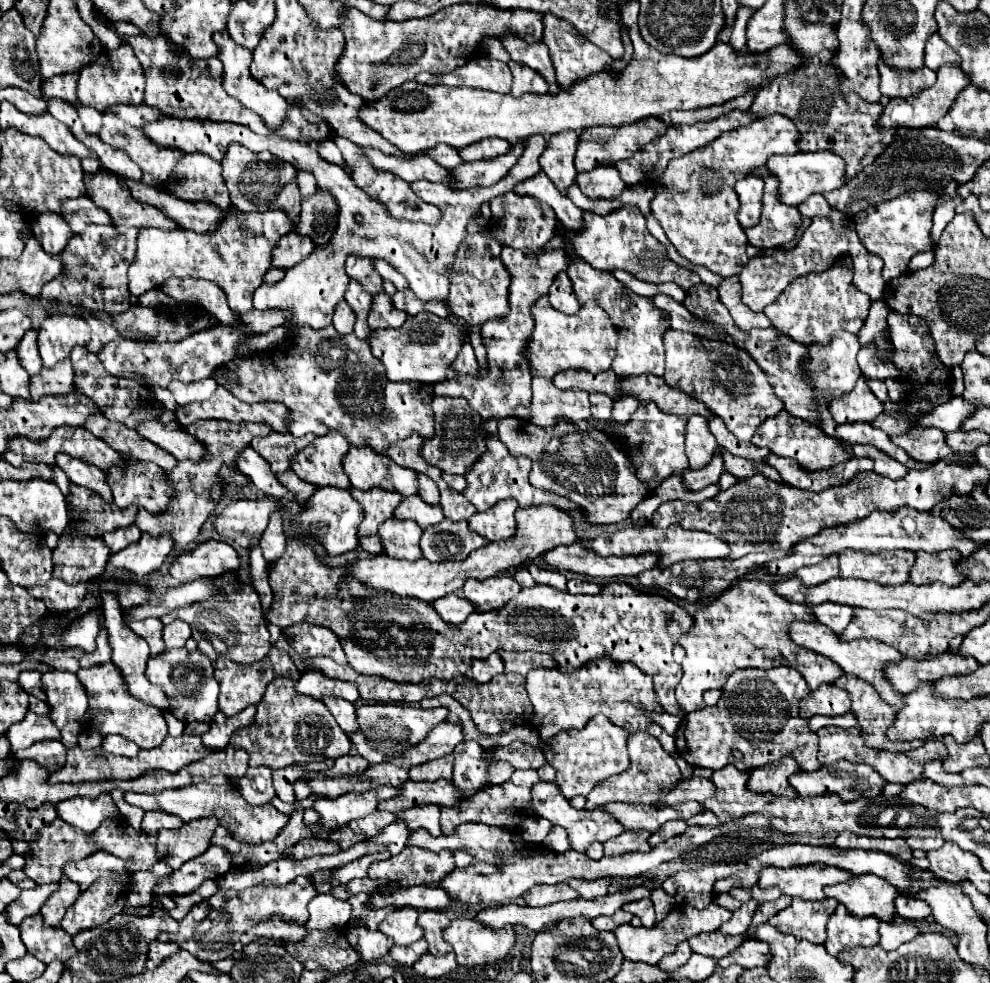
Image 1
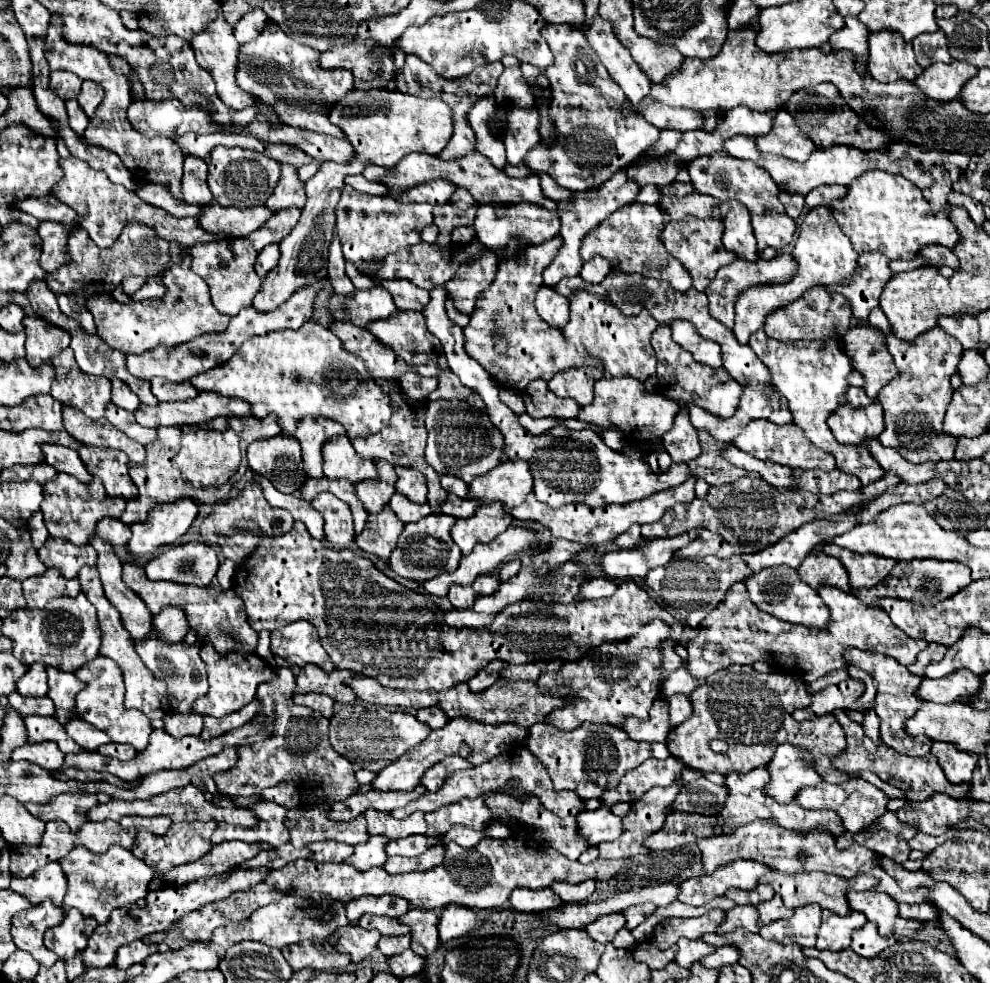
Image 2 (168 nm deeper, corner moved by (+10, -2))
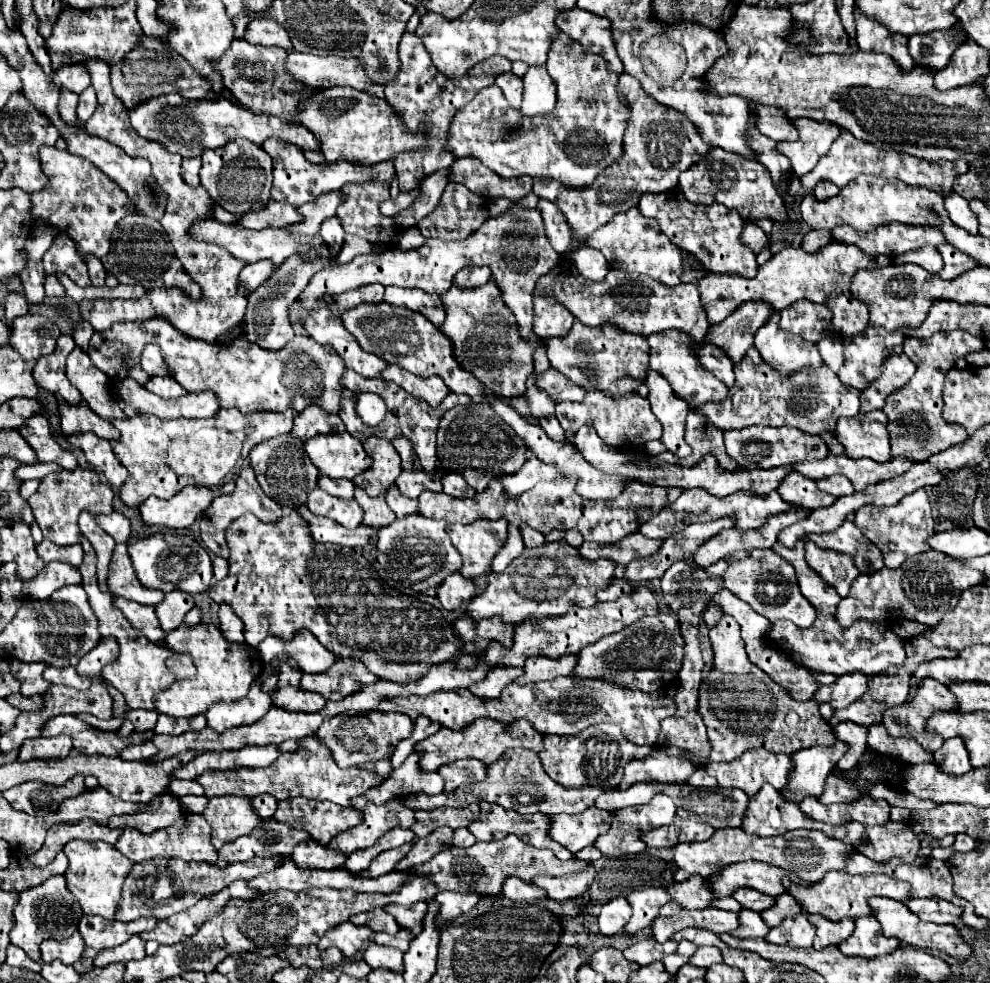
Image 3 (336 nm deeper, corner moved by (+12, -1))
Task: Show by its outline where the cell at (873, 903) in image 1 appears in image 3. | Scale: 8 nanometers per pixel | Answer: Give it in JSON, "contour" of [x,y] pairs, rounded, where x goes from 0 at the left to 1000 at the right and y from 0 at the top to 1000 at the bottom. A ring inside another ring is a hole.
{"contour":[[[885,913],[885,915],[879,915],[879,923],[883,927],[883,933],[889,935],[889,941],[893,943],[893,951],[897,951],[897,953],[905,953],[905,955],[909,955],[921,963],[929,963],[929,965],[954,967],[956,972],[964,974],[970,980],[976,980],[982,972],[982,963],[974,957],[972,949],[964,941],[943,941],[943,939],[929,937],[925,931],[921,931],[921,927],[913,919],[903,917],[903,915]]]}

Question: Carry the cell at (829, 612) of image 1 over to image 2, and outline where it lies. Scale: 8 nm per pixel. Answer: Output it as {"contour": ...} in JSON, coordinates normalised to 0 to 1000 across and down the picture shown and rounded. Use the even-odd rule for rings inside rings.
{"contour":[[[772,578],[766,584],[754,590],[754,598],[758,602],[758,610],[772,623],[778,623],[798,635],[810,635],[816,639],[832,639],[838,633],[838,619],[828,612],[826,602],[818,602],[810,590],[806,590],[806,582],[802,578]]]}

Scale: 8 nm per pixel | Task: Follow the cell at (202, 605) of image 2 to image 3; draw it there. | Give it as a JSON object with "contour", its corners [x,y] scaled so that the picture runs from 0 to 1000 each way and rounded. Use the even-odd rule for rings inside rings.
{"contour":[[[117,552],[115,556],[115,565],[109,581],[109,599],[117,607],[125,607],[129,611],[137,611],[145,615],[160,615],[162,609],[166,607],[164,601],[149,601],[147,597],[141,597],[141,593],[137,593],[133,571],[129,569],[129,561],[125,552]]]}

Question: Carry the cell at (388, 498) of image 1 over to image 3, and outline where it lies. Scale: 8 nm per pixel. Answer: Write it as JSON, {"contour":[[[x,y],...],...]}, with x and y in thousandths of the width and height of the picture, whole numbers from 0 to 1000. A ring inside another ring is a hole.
{"contour":[[[372,445],[366,449],[368,459],[376,465],[376,475],[358,487],[358,493],[366,495],[372,504],[388,504],[392,495],[404,483],[404,465],[394,449],[384,445]]]}

